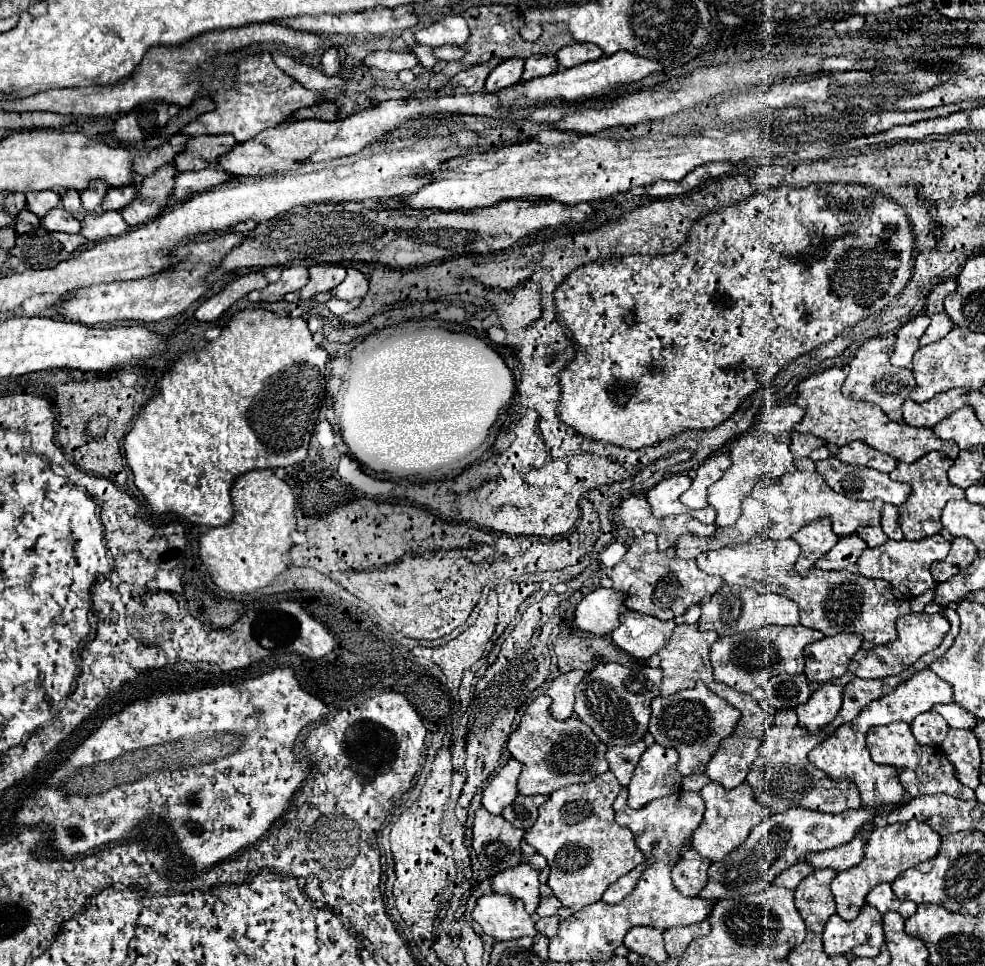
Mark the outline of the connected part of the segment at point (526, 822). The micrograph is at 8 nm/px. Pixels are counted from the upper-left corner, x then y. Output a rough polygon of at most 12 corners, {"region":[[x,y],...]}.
{"region":[[518,795],[502,813],[518,829],[536,823],[544,795]]}

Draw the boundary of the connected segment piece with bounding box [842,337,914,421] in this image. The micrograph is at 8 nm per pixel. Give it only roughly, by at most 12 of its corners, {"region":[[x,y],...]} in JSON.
{"region":[[894,343],[858,349],[842,395],[878,405],[902,421],[914,387],[910,369],[890,365]]}

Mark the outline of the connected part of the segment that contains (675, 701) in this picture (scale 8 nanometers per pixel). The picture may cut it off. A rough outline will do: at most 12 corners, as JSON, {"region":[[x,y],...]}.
{"region":[[704,683],[652,699],[650,733],[706,771],[738,709]]}

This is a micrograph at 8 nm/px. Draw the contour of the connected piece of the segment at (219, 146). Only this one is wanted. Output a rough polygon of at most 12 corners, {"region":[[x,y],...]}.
{"region":[[232,135],[188,139],[178,171],[200,171],[236,145]]}

